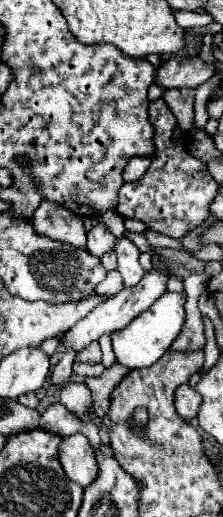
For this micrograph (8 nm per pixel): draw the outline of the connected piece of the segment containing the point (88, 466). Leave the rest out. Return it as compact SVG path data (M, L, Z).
M83 434L63 438L63 444L59 444L59 462L65 474L81 488L87 488L97 478L95 454Z

